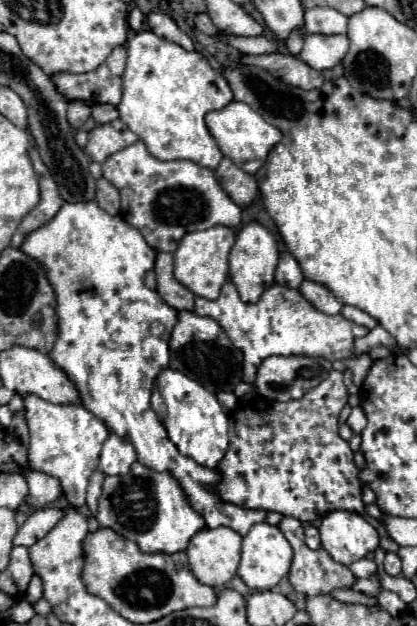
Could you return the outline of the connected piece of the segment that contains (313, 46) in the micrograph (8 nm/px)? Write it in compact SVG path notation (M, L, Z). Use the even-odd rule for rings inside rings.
M310 34L304 40L300 60L316 70L334 68L350 48L350 40L344 34Z

